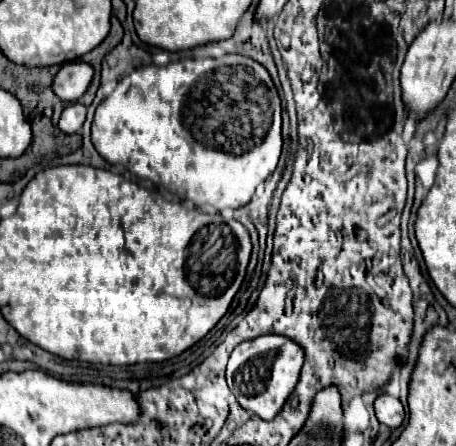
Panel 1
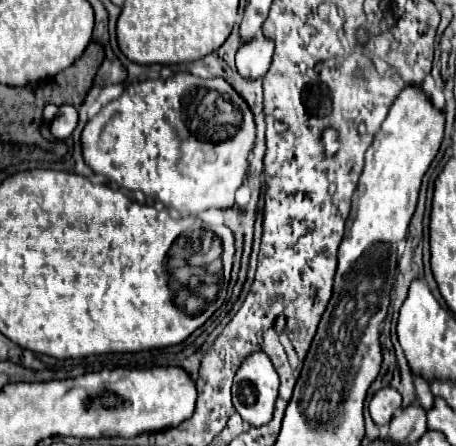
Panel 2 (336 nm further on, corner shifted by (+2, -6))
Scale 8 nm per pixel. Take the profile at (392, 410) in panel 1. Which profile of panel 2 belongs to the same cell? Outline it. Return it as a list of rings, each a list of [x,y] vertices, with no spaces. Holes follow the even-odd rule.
[[[381,388],[369,402],[371,418],[377,426],[385,426],[401,408],[401,394],[395,388]]]

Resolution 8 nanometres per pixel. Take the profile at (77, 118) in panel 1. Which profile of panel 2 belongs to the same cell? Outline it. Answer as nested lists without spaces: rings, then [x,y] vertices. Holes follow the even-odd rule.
[[[69,104],[59,106],[59,112],[51,120],[51,134],[55,138],[67,138],[77,126],[77,110]]]

